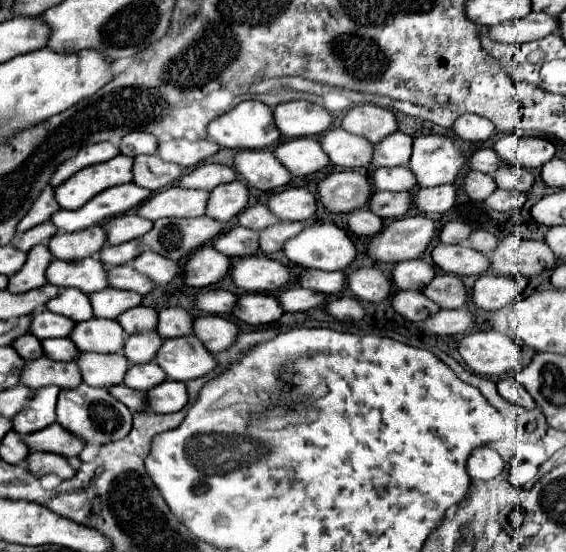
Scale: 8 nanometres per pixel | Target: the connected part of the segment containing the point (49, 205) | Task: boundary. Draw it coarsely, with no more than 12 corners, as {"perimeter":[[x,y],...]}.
{"perimeter":[[47,186],[19,222],[19,232],[51,220],[61,210],[55,188]]}

